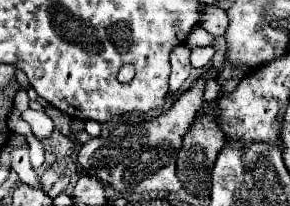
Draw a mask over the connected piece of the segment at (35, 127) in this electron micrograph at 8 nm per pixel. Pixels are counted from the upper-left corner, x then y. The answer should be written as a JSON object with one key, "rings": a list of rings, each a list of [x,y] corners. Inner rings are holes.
{"rings":[[[28,108],[21,116],[31,124],[31,130],[33,130],[33,134],[35,134],[37,140],[42,141],[51,136],[51,132],[53,132],[55,126],[51,124],[53,120],[51,120],[47,114],[41,114],[39,111],[34,111]]]}

